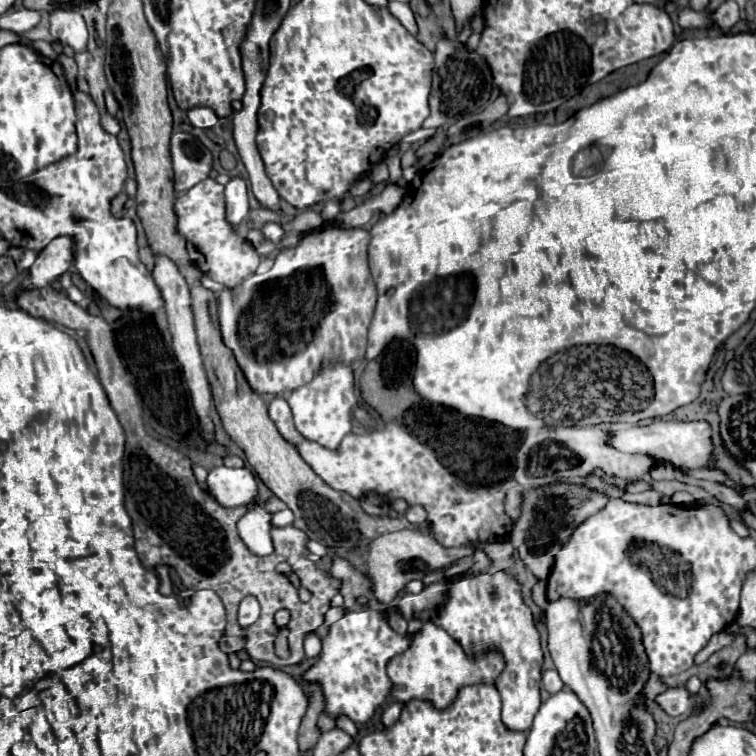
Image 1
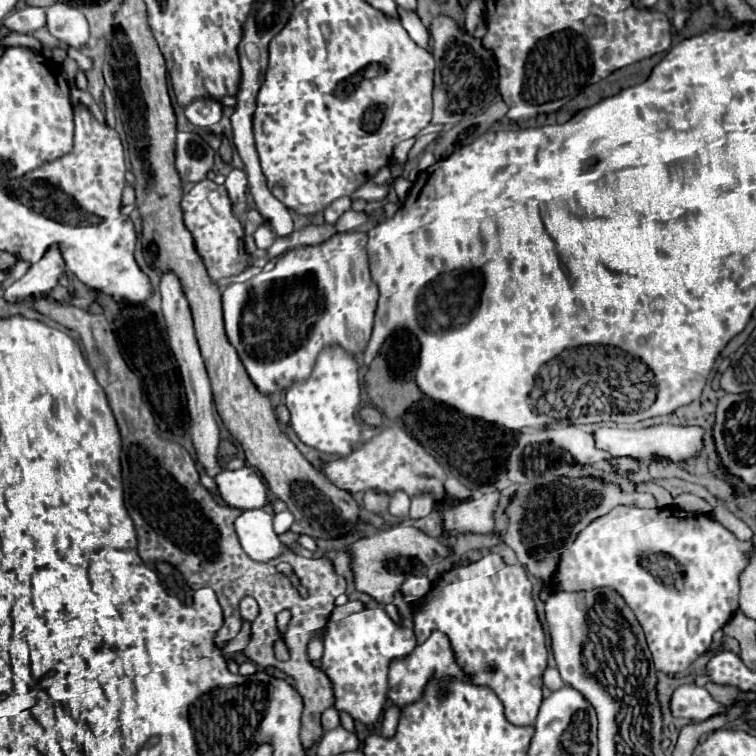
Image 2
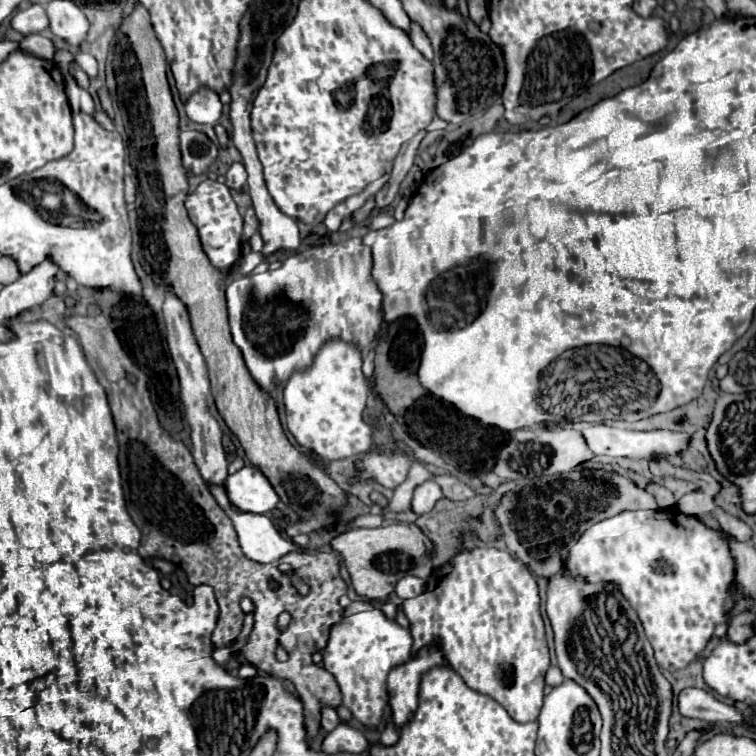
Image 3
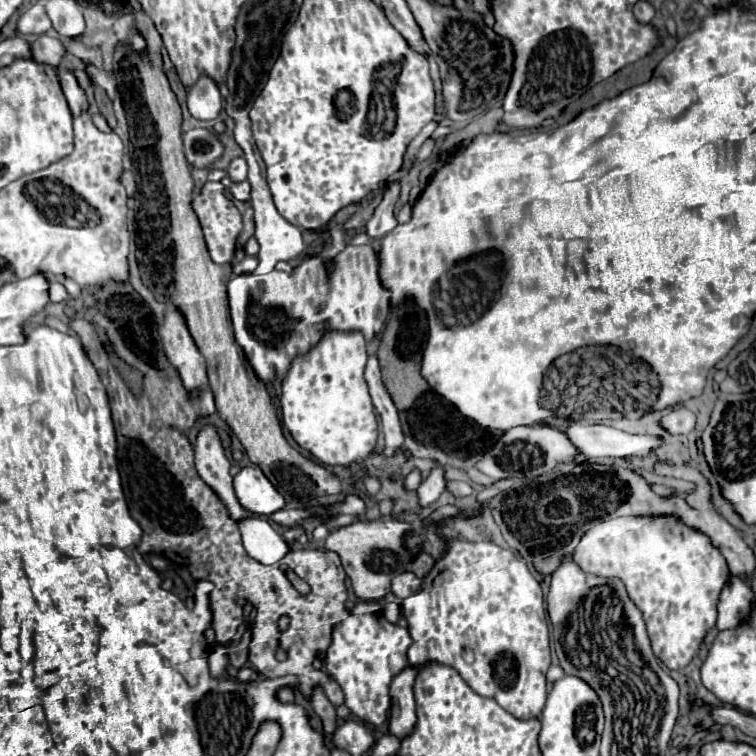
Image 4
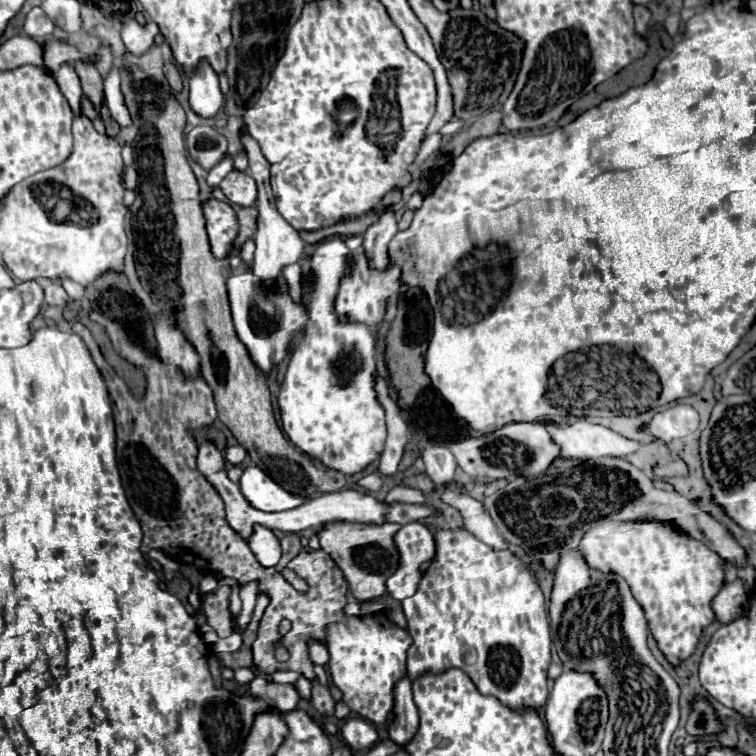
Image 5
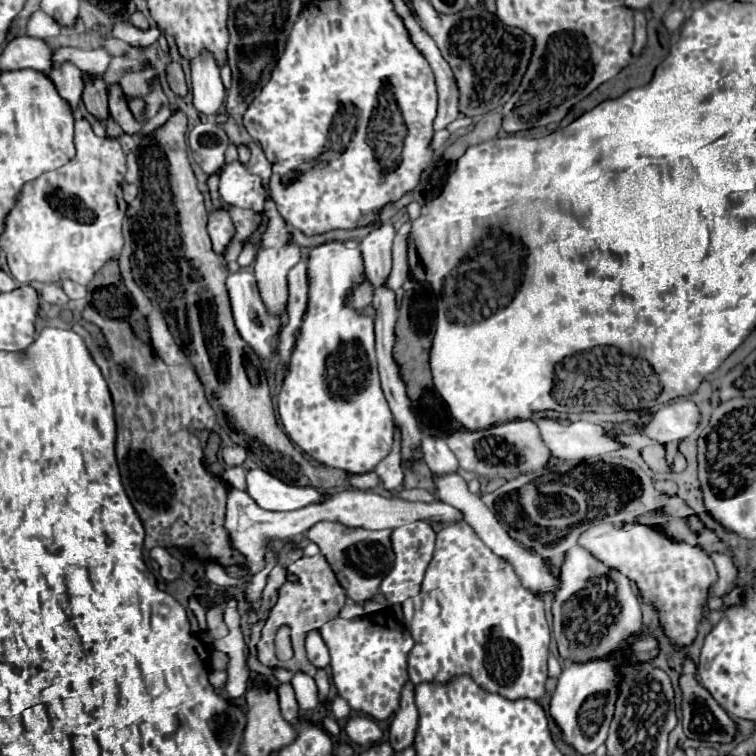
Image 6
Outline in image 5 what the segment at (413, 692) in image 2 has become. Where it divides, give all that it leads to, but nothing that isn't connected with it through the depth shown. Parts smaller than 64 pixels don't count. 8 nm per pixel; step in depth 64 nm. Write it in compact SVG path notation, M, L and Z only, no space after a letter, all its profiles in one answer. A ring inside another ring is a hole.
M404 678L394 688L394 720L390 722L390 740L404 748L418 730L418 708L412 700L412 682Z

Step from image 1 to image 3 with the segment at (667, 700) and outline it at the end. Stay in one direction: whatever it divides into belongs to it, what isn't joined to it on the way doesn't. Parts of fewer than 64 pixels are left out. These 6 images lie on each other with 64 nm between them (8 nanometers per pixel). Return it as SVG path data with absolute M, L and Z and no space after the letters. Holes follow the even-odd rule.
M686 688L678 698L678 706L682 716L700 718L708 724L744 724L744 716L734 706L716 700L706 690Z

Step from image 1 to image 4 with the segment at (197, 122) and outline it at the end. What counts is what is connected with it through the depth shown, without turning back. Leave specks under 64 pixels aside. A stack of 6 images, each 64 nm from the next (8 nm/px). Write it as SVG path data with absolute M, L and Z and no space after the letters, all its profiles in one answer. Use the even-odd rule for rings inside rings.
M200 76L188 90L188 110L196 120L214 120L222 108L218 84L210 76Z

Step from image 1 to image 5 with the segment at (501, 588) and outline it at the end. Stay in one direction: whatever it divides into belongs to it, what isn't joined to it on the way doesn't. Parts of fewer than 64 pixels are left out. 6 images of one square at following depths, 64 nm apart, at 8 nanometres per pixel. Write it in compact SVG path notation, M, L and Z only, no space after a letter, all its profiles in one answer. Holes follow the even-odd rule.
M438 530L436 554L424 572L418 592L402 602L408 632L414 640L408 650L408 678L440 674L450 668L464 670L482 694L496 696L508 708L538 710L548 696L546 672L550 666L550 622L540 586L512 552L494 552L468 530Z

